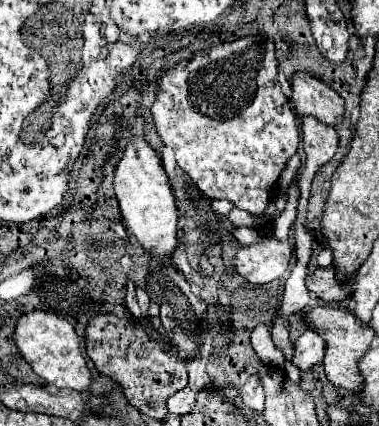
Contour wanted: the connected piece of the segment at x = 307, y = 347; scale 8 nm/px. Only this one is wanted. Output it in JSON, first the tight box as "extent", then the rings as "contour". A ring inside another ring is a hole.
{"extent":[291,331,325,371],"contour":[[[305,331],[293,345],[295,345],[295,351],[293,351],[291,363],[301,371],[309,371],[313,365],[323,361],[325,341],[315,331]]]}

